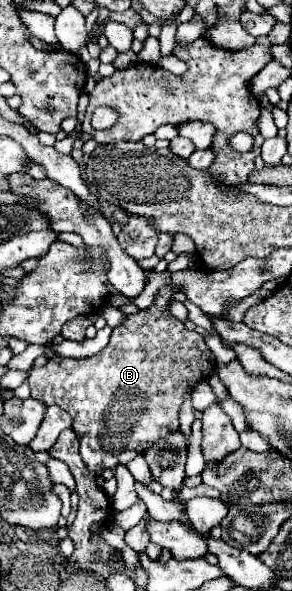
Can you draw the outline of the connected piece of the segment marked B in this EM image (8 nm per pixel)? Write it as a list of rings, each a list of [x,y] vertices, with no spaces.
[[[161,287],[149,309],[129,315],[121,327],[113,329],[109,345],[99,355],[79,361],[53,359],[55,381],[61,387],[47,393],[63,393],[63,397],[43,403],[59,405],[73,417],[73,431],[81,441],[81,457],[95,475],[103,469],[125,465],[167,435],[169,429],[177,429],[183,397],[215,369],[213,353],[203,337],[187,331],[171,315],[171,291],[183,291],[183,287]]]

